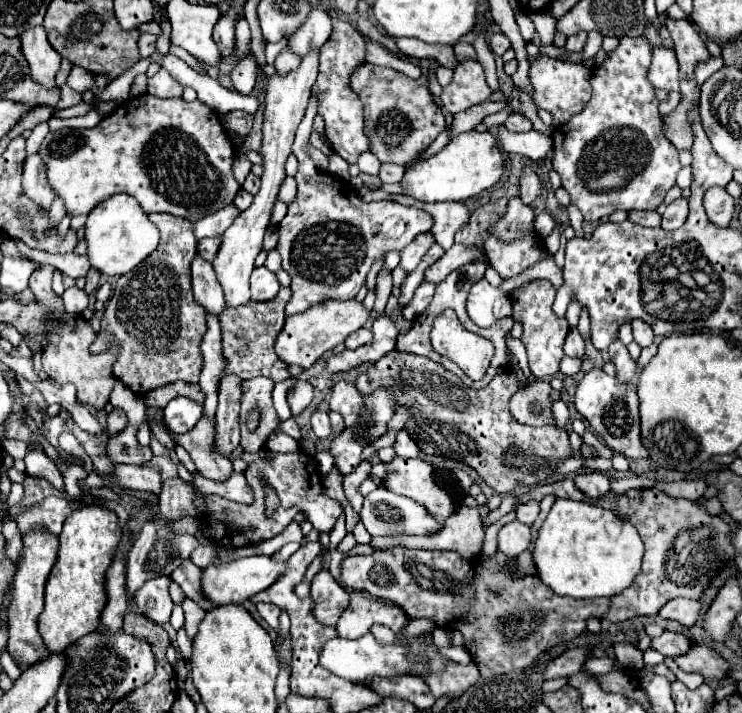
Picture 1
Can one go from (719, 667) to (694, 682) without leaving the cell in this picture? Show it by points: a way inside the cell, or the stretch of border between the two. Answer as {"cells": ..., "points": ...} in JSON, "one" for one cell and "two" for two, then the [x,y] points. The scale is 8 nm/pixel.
{"cells":"two","points":[[674,657],[675,662],[679,665],[679,668],[681,668],[681,670],[684,670],[685,672],[700,674],[702,677],[704,677],[704,679]]}

